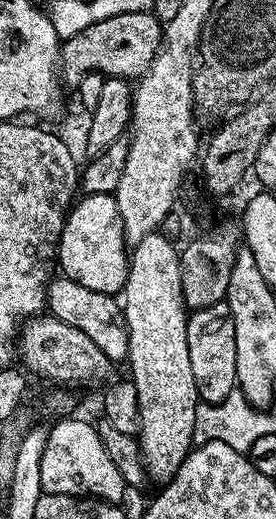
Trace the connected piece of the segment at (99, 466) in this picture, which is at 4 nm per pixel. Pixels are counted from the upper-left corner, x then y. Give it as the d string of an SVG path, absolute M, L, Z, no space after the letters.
M67 416L48 429L45 450L41 452L41 488L44 494L68 494L74 498L102 498L105 502L122 503L125 483L109 460L101 444L101 436L89 421Z

